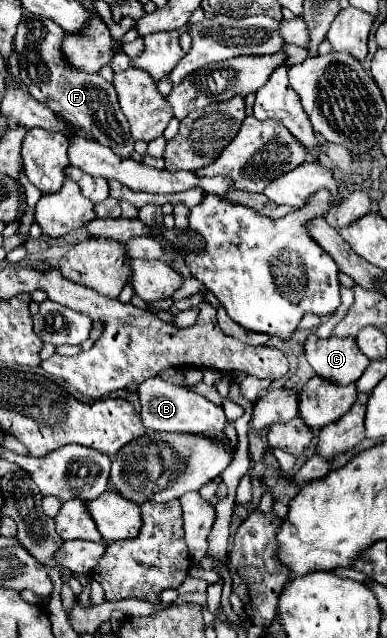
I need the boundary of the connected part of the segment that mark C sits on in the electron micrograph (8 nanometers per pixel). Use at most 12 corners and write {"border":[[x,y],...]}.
{"border":[[309,336],[305,356],[317,376],[357,382],[369,358],[353,338]]}

